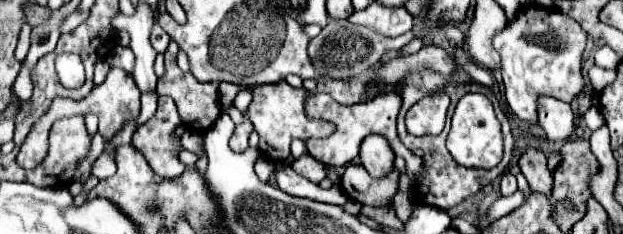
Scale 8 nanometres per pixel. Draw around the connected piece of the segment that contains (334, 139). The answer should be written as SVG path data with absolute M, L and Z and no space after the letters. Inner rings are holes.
M321 93L321 95L311 95L307 99L307 105L309 107L315 107L315 109L321 109L317 111L321 119L325 121L331 121L335 125L335 131L333 135L325 137L325 139L307 139L305 145L307 145L307 151L317 157L319 161L323 161L325 165L329 167L343 167L343 165L349 165L357 153L359 153L359 143L371 135L371 133L379 133L383 135L393 151L397 155L401 155L406 161L406 175L411 179L412 184L416 185L424 176L422 159L412 154L412 152L403 147L403 143L399 141L397 137L397 131L395 131L395 121L397 121L397 113L401 109L401 97L397 93L381 93L377 95L375 99L367 101L367 103L355 103L355 105L341 105L337 101L333 101L333 97L329 97L327 93Z

